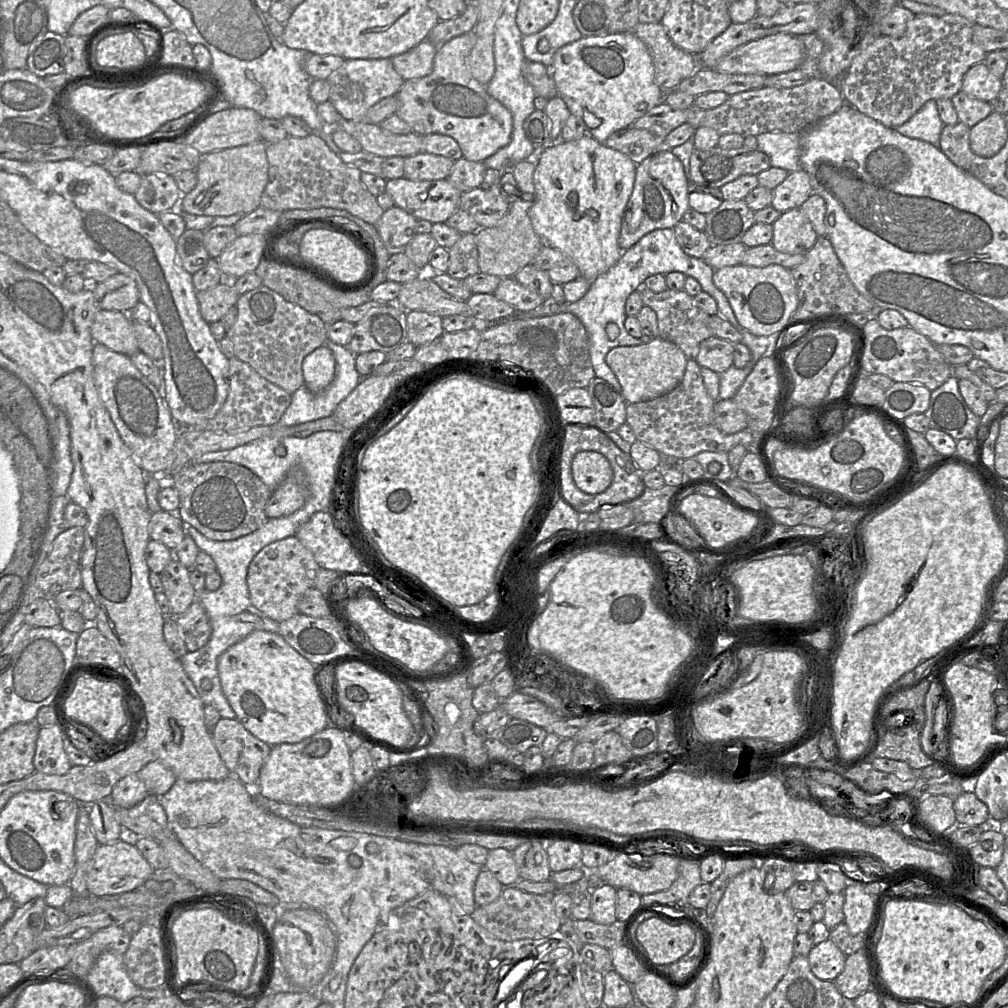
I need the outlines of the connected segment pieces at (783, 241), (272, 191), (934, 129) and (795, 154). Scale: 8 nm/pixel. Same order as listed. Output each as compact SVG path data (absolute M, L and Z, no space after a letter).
M799 208L782 212L772 225L771 244L783 253L806 254L819 237L810 220Z
M317 134L302 138L288 136L278 143L266 143L268 183L260 206L276 211L316 209L321 207L345 210L375 225L384 213L376 197L361 182L361 171L344 163Z
M929 100L909 120L894 129L903 136L920 139L939 147L943 127L936 100Z
M767 132L757 135L758 150L767 154L770 164L773 167L786 169L789 173L802 170L801 156L801 135L784 132Z

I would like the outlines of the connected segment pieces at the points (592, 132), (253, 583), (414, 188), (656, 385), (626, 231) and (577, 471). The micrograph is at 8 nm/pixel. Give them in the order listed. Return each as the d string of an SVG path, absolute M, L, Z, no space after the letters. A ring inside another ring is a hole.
M634 32L582 37L556 51L550 71L571 114L583 121L588 135L603 144L612 133L631 126L664 101L665 93L655 82L652 57Z
M294 535L274 541L251 561L247 572L247 585L252 604L269 618L282 622L298 612L298 601L311 587L319 571L313 553Z
M396 178L386 181L385 192L393 199L394 205L405 210L418 220L445 223L460 208L462 192L448 179L413 181Z
M660 337L638 346L615 347L606 355L606 363L618 379L626 403L638 403L661 397L682 381L688 358L674 343Z
M663 147L657 153L647 157L637 165L634 189L623 215L620 236L618 240L619 247L622 251L628 250L642 237L654 230L674 228L678 222L683 220L684 213L690 207L690 182L685 175L683 163L671 152L670 149L671 148Z
M596 451L578 452L572 459L571 471L576 486L586 494L603 493L613 481L609 461Z

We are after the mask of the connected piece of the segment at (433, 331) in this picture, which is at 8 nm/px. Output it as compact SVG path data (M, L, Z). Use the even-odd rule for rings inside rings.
M407 311L407 340L419 347L440 339L445 332L442 318L423 311Z

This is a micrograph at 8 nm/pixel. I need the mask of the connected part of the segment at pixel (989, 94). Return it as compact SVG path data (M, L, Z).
M984 62L973 65L964 75L961 92L991 103L1004 87L1001 78L995 76Z

